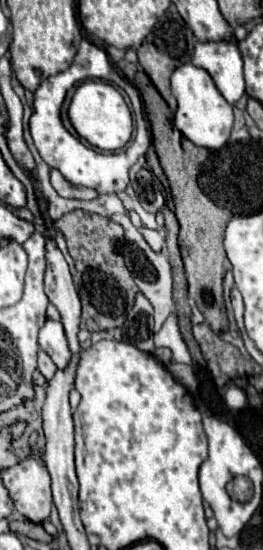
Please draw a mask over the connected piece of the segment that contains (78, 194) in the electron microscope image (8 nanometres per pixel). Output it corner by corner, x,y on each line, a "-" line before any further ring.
55,168
50,169
50,182
56,192
63,198
80,200
98,198
98,193
94,189
73,186

